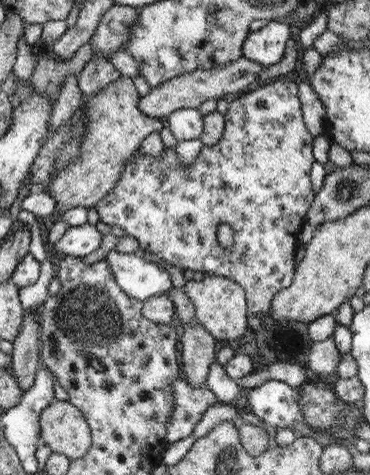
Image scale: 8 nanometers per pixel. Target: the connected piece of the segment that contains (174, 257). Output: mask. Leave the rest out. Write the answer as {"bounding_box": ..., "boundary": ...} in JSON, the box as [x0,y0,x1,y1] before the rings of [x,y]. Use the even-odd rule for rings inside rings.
{"bounding_box":[98,77,312,313],"boundary":[[[286,77],[266,85],[254,87],[250,93],[230,101],[224,115],[224,133],[218,145],[202,147],[196,161],[180,171],[174,149],[164,149],[162,159],[136,153],[130,165],[124,167],[114,189],[98,201],[98,221],[108,227],[114,225],[138,241],[140,253],[150,253],[164,259],[170,267],[184,271],[200,271],[204,277],[226,277],[246,289],[250,313],[268,313],[274,297],[292,285],[292,257],[296,251],[296,237],[304,223],[304,213],[310,211],[312,187],[312,135],[306,131],[296,95],[296,83]],[[218,225],[228,225],[232,231],[232,247],[220,247],[216,239]]]}

